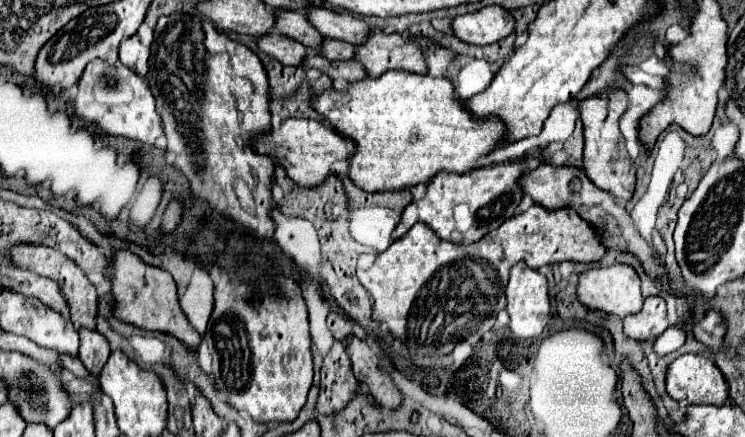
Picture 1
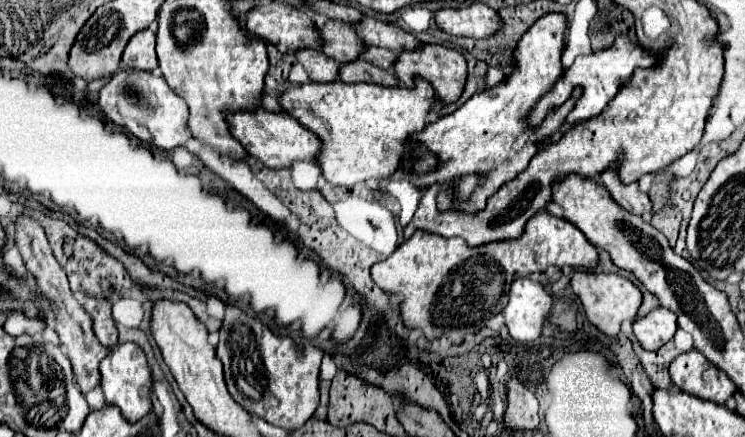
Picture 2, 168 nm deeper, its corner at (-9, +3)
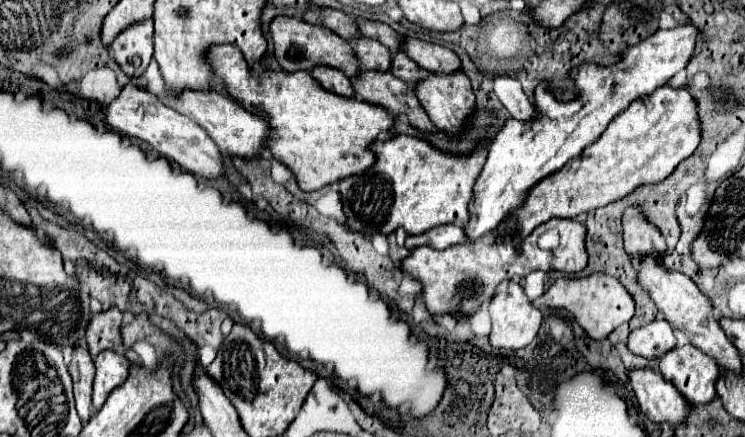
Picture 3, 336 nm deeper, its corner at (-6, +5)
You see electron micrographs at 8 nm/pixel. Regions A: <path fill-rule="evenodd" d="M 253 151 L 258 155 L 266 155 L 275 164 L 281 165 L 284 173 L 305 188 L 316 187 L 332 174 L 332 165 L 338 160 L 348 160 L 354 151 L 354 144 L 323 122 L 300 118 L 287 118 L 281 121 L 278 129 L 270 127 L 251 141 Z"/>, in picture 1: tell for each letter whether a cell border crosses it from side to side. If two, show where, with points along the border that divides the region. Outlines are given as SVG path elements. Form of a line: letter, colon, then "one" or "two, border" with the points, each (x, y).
A: one

